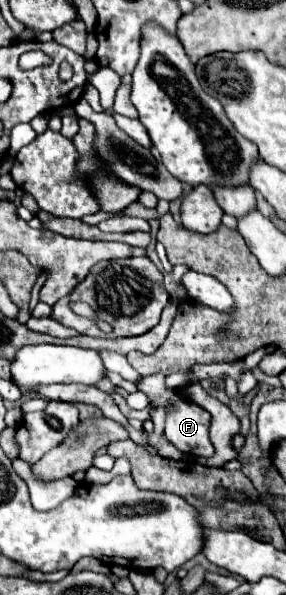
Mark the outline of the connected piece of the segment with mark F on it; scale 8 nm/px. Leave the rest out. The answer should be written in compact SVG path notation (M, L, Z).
M179 398L177 408L167 414L165 438L183 454L213 456L215 448L209 440L211 414L193 404L189 398Z

